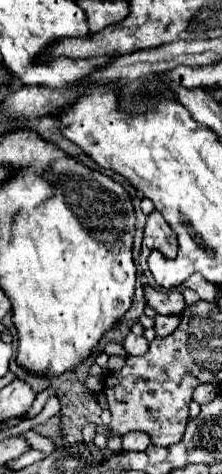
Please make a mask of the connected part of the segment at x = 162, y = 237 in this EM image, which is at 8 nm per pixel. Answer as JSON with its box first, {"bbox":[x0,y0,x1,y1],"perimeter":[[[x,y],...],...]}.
{"bbox":[139,211,179,289],"perimeter":[[[153,211],[149,215],[149,219],[147,219],[147,225],[145,225],[145,235],[143,235],[143,247],[141,247],[141,255],[139,255],[139,265],[141,265],[141,269],[143,269],[143,273],[147,277],[147,283],[155,289],[159,289],[159,285],[155,283],[153,275],[147,269],[149,251],[159,249],[165,257],[174,259],[177,257],[177,247],[179,247],[177,243],[179,241],[177,241],[175,231],[165,223],[165,219],[163,219],[163,215],[159,211]]]}

